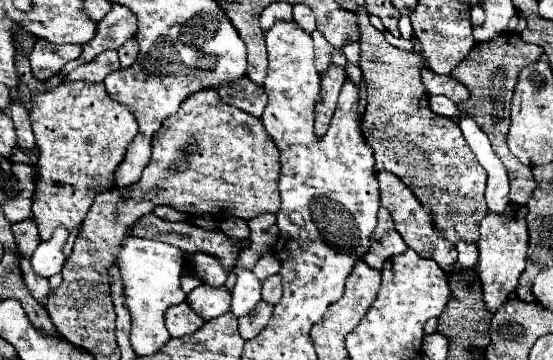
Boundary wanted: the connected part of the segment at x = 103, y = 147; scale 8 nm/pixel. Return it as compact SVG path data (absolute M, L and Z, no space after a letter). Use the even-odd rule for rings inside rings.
M25 45L21 49L21 65L17 65L17 71L21 73L21 81L29 85L31 89L31 129L37 139L39 149L39 177L37 177L37 191L33 201L33 219L39 225L39 235L43 241L51 239L55 227L67 227L69 231L85 219L97 189L111 189L113 185L113 171L123 161L127 145L137 135L137 121L133 113L121 105L119 101L113 101L105 89L103 83L91 83L91 81L65 81L55 89L47 89L43 81L35 79L29 67L27 55L31 53L33 45Z

